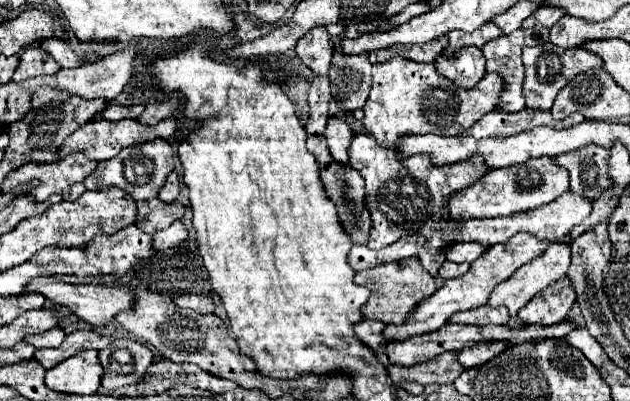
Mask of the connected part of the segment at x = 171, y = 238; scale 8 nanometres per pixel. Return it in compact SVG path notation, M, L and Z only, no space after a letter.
M174 221L168 229L162 229L154 235L154 247L158 251L170 249L170 247L182 247L182 245L186 245L188 239L190 239L190 235L188 235L186 225L182 221Z

